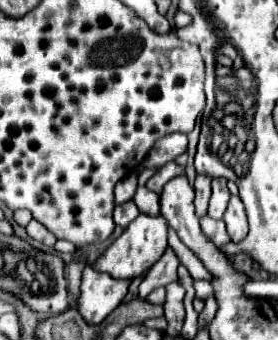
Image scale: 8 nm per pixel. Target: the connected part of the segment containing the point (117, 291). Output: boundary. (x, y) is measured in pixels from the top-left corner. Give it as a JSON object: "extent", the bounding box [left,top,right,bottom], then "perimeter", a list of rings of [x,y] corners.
{"extent":[79,263,131,323],"perimeter":[[[87,263],[83,269],[79,313],[89,323],[101,323],[125,299],[129,285],[131,279],[111,279],[111,275],[103,275],[95,271],[93,263]]]}

